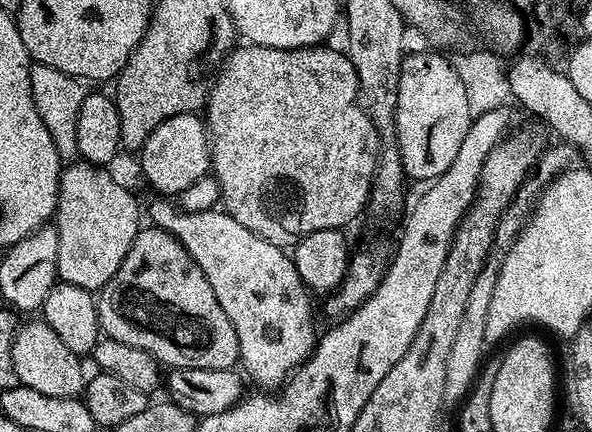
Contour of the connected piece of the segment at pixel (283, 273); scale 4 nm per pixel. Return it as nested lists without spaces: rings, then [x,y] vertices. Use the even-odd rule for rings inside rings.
[[[157,197],[149,207],[149,215],[153,218],[150,219],[152,226],[176,237],[189,255],[193,256],[199,269],[203,269],[203,273],[211,281],[211,289],[215,289],[215,297],[219,297],[219,305],[223,305],[223,313],[227,313],[231,325],[235,325],[239,363],[244,374],[250,380],[253,378],[261,386],[258,388],[280,388],[312,355],[319,338],[318,332],[313,332],[313,307],[309,304],[311,292],[299,277],[299,269],[295,269],[292,254],[286,248],[271,245],[271,241],[251,233],[247,225],[239,225],[235,217],[231,217],[221,209],[187,213],[181,210],[176,202],[165,197]]]

